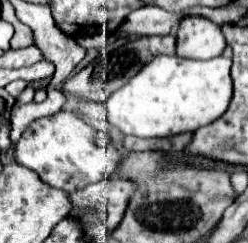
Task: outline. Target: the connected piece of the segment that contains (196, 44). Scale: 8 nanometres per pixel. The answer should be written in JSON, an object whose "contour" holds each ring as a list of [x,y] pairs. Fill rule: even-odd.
{"contour":[[[186,17],[178,29],[176,55],[190,59],[212,59],[222,55],[226,41],[220,25],[206,17]]]}

